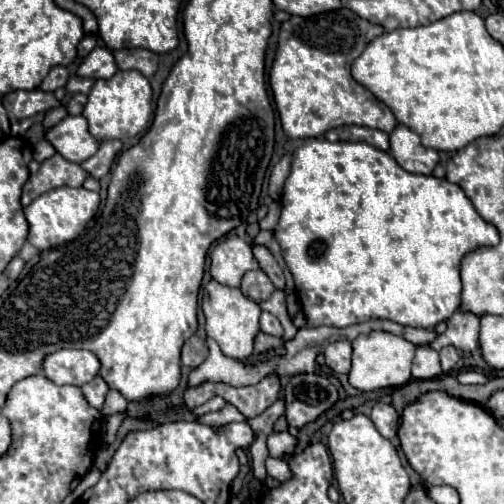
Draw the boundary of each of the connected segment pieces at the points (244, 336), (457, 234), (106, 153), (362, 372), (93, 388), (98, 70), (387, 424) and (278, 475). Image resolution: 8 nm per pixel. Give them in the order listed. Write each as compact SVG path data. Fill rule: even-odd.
M211 280L205 286L201 310L207 318L207 324L205 324L207 336L219 344L219 348L225 356L235 358L235 360L245 360L251 356L253 340L255 340L255 334L259 332L261 308L257 306L257 302L253 302L251 298L245 298L239 288L221 286L217 280Z
M309 138L303 146L299 146L293 152L291 172L283 186L281 216L279 216L279 224L275 228L275 238L281 246L285 264L289 268L289 272L293 274L295 294L301 302L303 314L307 318L307 326L337 326L337 328L367 322L371 318L385 318L385 320L393 320L403 326L413 326L413 328L437 326L439 322L447 320L461 306L461 280L459 280L461 258L467 252L477 250L481 246L497 246L499 244L497 228L491 226L489 222L485 222L477 214L471 200L465 196L465 192L457 184L451 184L445 178L439 180L435 176L409 174L395 162L395 158L391 154L377 150L365 142L329 142L325 138Z
M105 140L105 142L101 142L101 148L97 150L97 154L93 154L81 166L93 178L103 178L111 170L111 164L113 164L113 160L115 160L115 156L117 156L117 152L121 148L123 148L123 142L121 140Z
M369 332L353 340L353 366L349 372L349 384L357 390L379 390L391 386L403 386L411 380L411 360L415 344L395 336L391 332Z
M95 376L91 382L87 382L87 384L81 386L81 392L83 392L85 400L89 402L89 406L101 408L103 400L105 400L105 394L109 392L109 386L105 384L105 380L101 376Z
M97 46L93 52L89 52L89 56L85 56L81 66L77 68L77 76L95 78L95 80L97 78L111 78L115 72L117 72L115 58L103 46Z
M375 404L369 418L373 420L373 424L381 436L385 436L387 440L395 438L397 426L399 426L399 414L391 404Z
M267 460L267 474L275 480L287 480L291 478L291 470L285 460Z

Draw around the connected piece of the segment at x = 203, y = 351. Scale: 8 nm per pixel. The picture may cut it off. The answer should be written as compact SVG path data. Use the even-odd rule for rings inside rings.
M191 336L183 344L183 350L181 350L181 362L183 362L183 366L197 368L197 366L203 364L205 358L207 358L207 344L205 344L205 340L201 340L199 336Z

